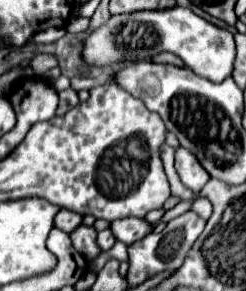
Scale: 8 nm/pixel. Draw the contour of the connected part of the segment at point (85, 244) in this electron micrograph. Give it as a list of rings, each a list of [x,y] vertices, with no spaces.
[[[77,226],[71,234],[69,234],[69,238],[71,238],[71,242],[73,242],[73,248],[79,252],[79,254],[83,254],[85,258],[95,258],[97,254],[99,254],[99,248],[97,248],[97,244],[95,244],[95,236],[97,236],[97,232],[95,232],[95,228],[91,228],[91,226]]]

